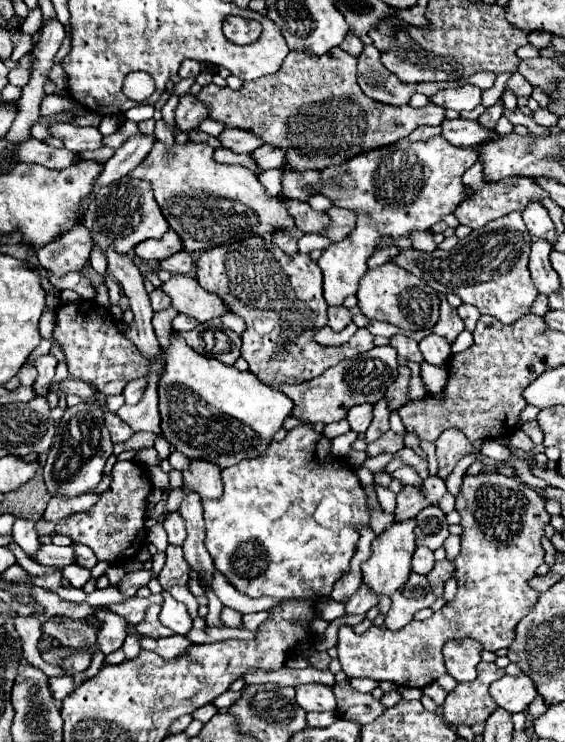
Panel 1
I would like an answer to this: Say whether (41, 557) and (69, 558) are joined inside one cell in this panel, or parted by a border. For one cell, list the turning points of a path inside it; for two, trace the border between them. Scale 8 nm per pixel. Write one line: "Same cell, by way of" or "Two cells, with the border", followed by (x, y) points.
Same cell, by way of (48, 561)

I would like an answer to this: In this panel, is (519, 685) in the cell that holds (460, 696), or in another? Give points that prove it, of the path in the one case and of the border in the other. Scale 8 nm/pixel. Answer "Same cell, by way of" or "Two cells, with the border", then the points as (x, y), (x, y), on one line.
Two cells, with the border (499, 707), (498, 704), (496, 704), (494, 698), (492, 698), (489, 689), (490, 686), (496, 680), (499, 680), (500, 678), (503, 678), (506, 675)

